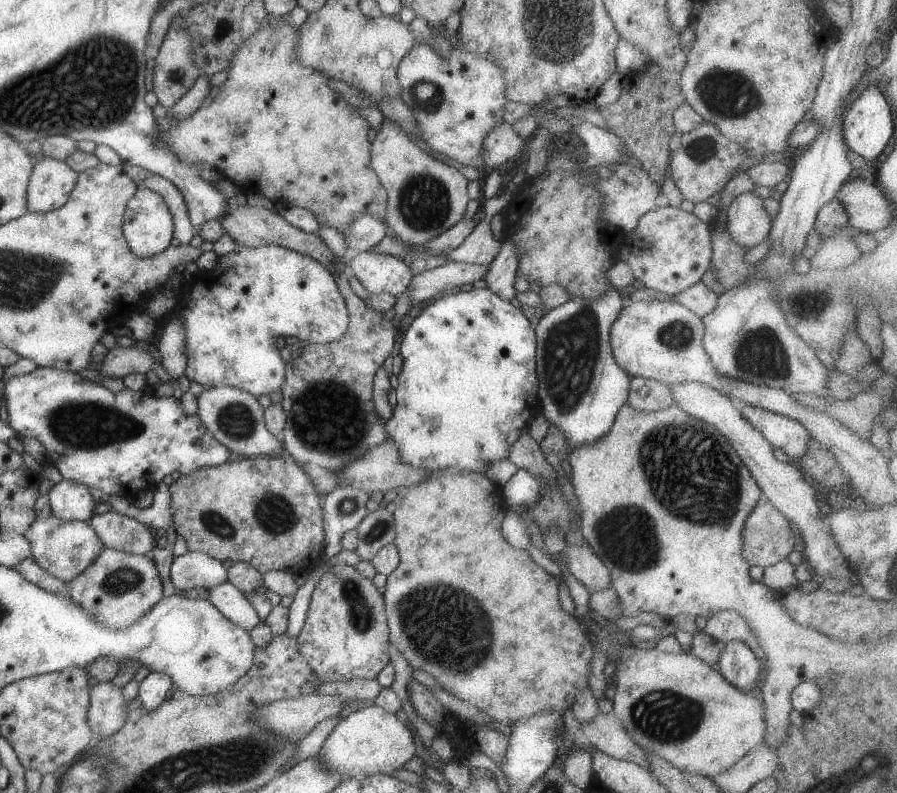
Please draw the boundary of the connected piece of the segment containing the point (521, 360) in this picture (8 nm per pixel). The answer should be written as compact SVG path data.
M471 289L467 292L457 292L427 304L421 313L409 324L403 332L399 354L402 365L397 375L395 388L396 404L392 407L391 416L382 423L386 440L391 441L397 449L399 458L403 463L423 469L429 473L452 471L461 474L468 472L483 474L489 464L508 458L509 447L525 431L528 421L540 412L540 403L536 392L538 391L538 378L536 373L536 336L534 327L527 317L515 308L511 301L507 302L489 289Z

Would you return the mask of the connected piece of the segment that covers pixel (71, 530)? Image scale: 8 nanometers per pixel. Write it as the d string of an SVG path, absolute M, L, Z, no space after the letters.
M53 515L35 520L29 528L25 529L22 535L29 541L30 557L38 563L47 574L50 574L52 577L59 577L65 584L76 574L86 569L104 547L88 521L64 521Z

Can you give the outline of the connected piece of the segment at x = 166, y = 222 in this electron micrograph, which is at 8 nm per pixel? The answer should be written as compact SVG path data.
M148 188L137 189L126 202L122 214L122 235L128 249L136 257L150 257L169 246L173 238L172 216L160 194Z

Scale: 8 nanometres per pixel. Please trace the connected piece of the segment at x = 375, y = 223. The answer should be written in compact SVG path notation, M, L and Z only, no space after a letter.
M356 215L348 227L341 232L346 248L367 251L386 235L386 226L371 215Z

